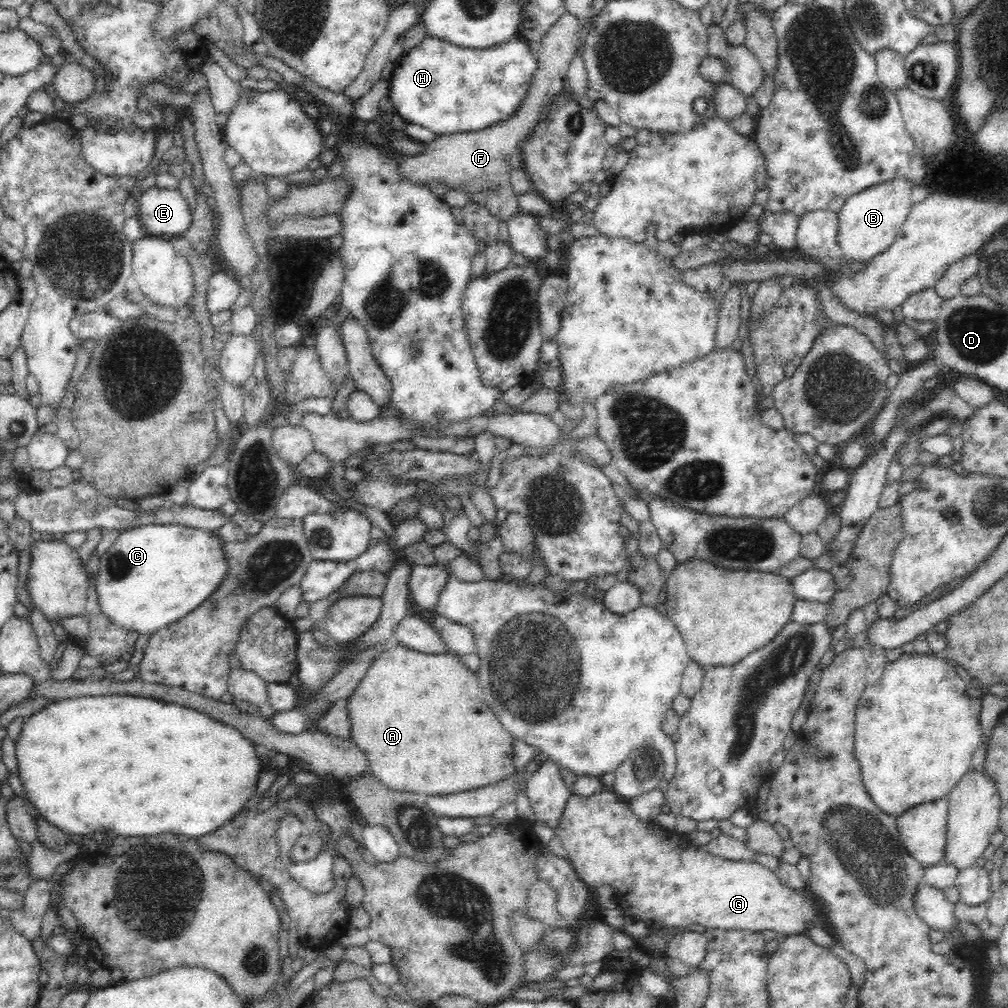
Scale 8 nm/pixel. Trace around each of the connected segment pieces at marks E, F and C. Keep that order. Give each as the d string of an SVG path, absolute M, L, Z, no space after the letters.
M154 185L137 193L137 198L137 215L146 234L172 238L188 230L193 216L178 189L168 190Z
M568 11L551 24L535 47L538 70L530 82L530 90L522 106L508 118L508 121L501 121L480 131L436 135L422 154L403 156L400 160L402 179L406 177L422 185L441 181L448 190L451 188L463 190L468 194L470 201L490 209L490 213L500 221L507 221L513 214L522 212L516 199L517 193L511 187L510 173L513 168L510 167L508 158L519 152L523 140L544 118L544 106L566 83L570 61L575 57L579 47L581 28L582 20Z
M176 523L123 530L99 559L95 583L102 613L138 634L154 633L192 612L228 572L222 539L216 533Z

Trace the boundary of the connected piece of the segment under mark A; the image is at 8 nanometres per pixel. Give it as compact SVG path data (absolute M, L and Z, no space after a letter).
M392 643L386 652L382 652L380 656L376 656L376 660L372 662L370 668L366 670L364 678L360 680L358 686L349 696L348 702L348 719L350 719L350 736L353 743L365 754L368 759L368 772L370 772L378 781L384 783L386 787L398 791L406 791L409 793L418 793L421 795L439 795L457 793L467 790L474 790L490 786L494 782L502 782L506 778L510 778L516 773L514 767L514 751L512 751L512 742L515 738L503 728L500 719L490 709L490 705L486 702L486 697L480 688L477 673L470 671L459 655L455 655L450 651L443 653L423 653L414 649L406 648L399 643Z

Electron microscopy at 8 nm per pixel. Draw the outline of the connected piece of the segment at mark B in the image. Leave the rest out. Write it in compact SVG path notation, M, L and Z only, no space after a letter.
M900 176L894 180L886 180L886 182L870 186L862 192L848 197L837 212L839 226L837 232L839 254L837 256L843 257L850 263L868 263L880 252L888 250L914 204L912 188L914 188L912 181Z

